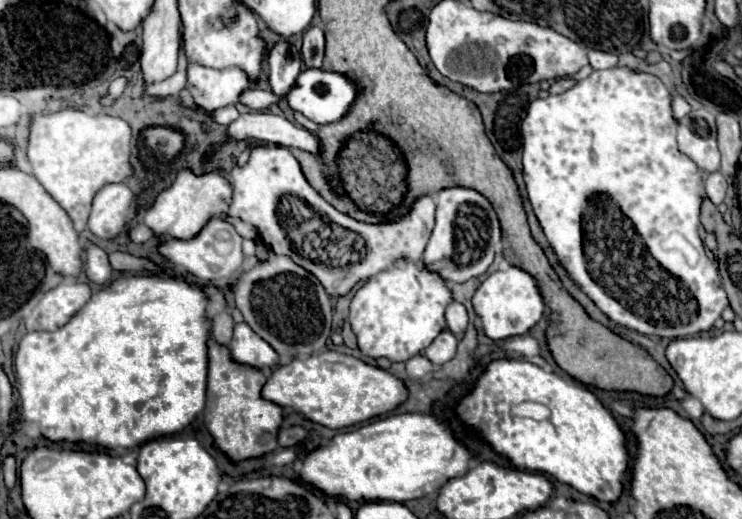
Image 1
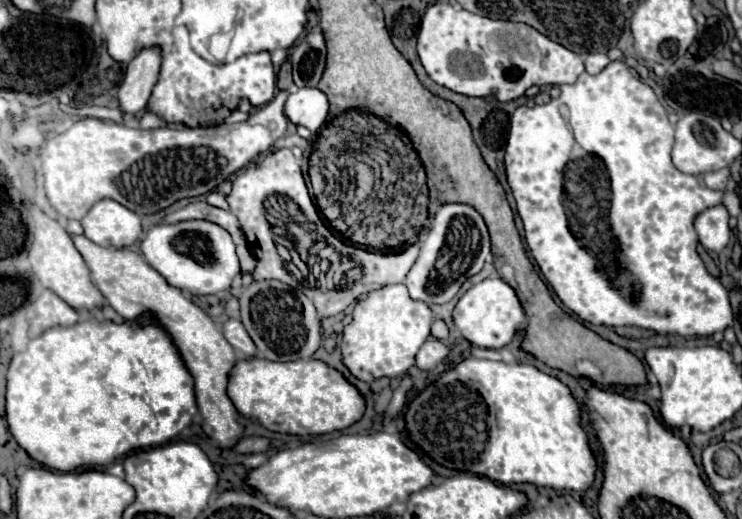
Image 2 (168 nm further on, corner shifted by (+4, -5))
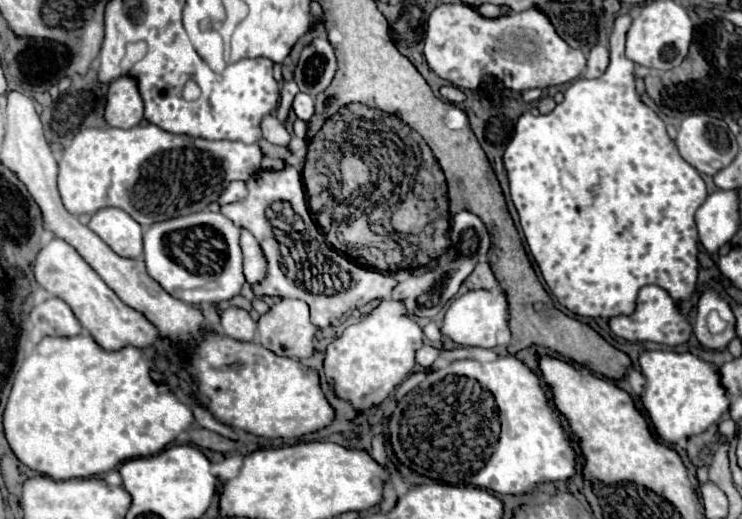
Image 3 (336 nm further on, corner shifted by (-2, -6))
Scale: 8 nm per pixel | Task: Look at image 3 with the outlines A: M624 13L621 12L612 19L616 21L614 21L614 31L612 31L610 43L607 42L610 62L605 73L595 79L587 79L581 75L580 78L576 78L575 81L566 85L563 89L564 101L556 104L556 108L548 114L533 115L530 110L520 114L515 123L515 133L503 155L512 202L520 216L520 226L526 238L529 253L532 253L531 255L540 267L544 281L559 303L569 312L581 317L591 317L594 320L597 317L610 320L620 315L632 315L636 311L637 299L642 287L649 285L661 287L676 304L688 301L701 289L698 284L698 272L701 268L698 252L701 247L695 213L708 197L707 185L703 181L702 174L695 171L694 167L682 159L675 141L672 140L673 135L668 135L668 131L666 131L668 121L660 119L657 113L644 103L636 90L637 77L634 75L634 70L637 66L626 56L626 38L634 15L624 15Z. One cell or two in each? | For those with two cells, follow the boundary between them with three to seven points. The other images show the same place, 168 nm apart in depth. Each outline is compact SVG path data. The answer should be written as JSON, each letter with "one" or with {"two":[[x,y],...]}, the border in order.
{"A":"one"}

